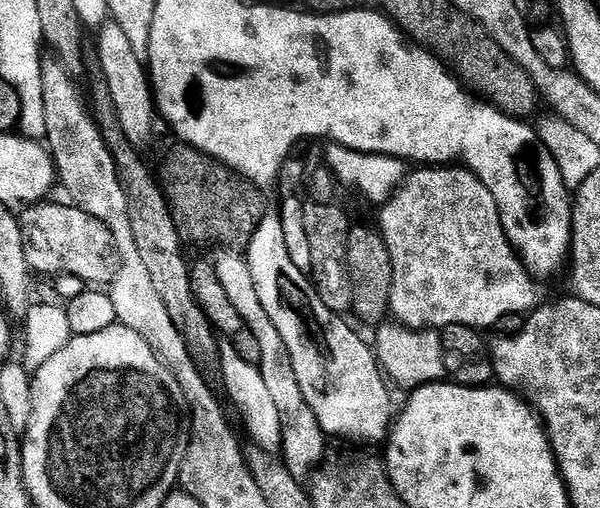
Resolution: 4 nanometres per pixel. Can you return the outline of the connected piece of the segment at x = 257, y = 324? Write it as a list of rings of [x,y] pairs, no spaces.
[[[244,257],[216,259],[215,265],[219,284],[223,286],[227,300],[234,305],[234,310],[241,317],[244,329],[247,334],[249,330],[254,344],[257,345],[257,354],[261,357],[259,369],[265,387],[275,403],[275,409],[279,412],[279,424],[283,432],[280,457],[291,476],[299,480],[308,479],[320,467],[327,453],[327,447],[325,447],[327,436],[315,412],[311,412],[307,400],[303,400],[303,392],[299,392],[299,380],[295,380],[295,368],[291,368],[291,356],[283,344],[283,338],[279,336],[279,332],[268,319],[267,312],[263,312],[263,306],[259,304],[255,284],[251,281],[251,268],[245,263]]]

